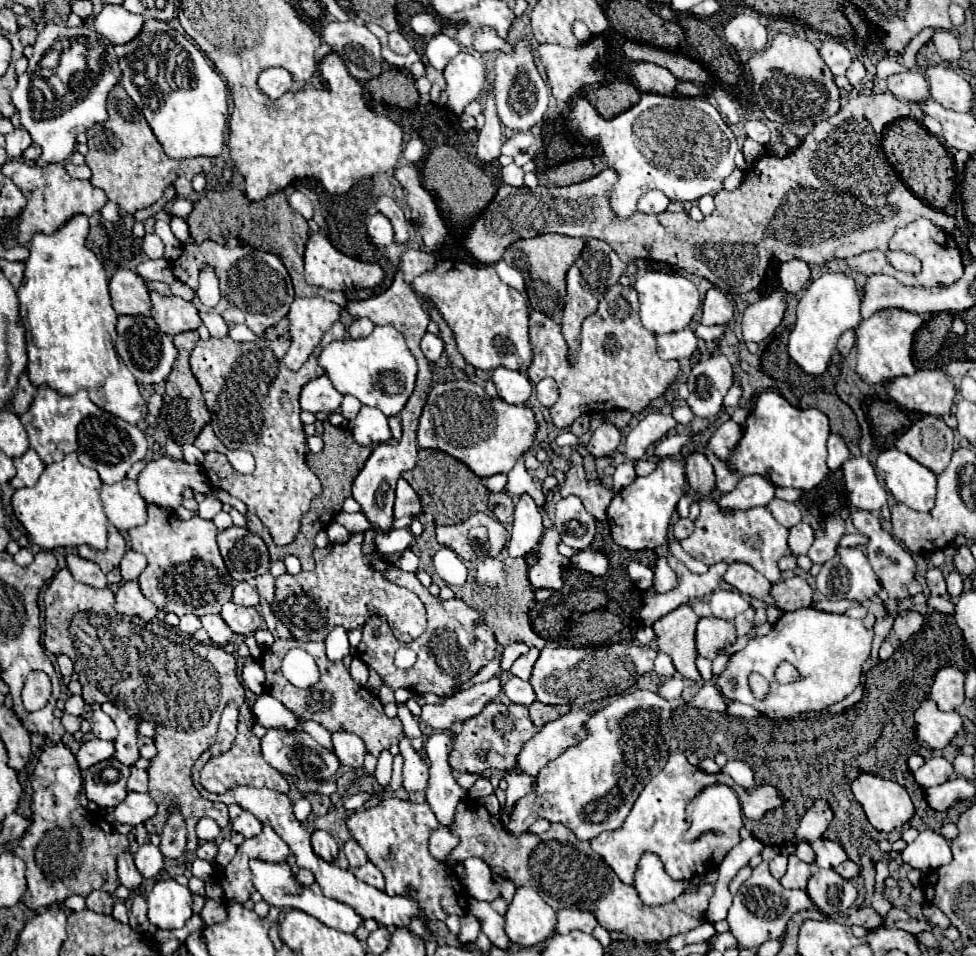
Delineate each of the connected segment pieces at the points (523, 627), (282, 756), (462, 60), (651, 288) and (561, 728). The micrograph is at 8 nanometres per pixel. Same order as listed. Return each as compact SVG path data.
M509 554L499 555L499 560L506 566L506 588L494 592L490 586L474 584L474 576L468 576L464 586L450 586L450 590L454 592L454 596L458 600L466 602L470 608L480 612L482 622L494 632L500 646L514 644L514 642L524 642L526 646L536 646L538 650L546 648L548 642L532 632L530 620L528 620L528 606L534 600L534 590L532 590L532 584L528 580L526 560L524 558L510 558Z
M270 728L262 738L262 756L270 766L280 770L282 774L316 780L316 782L332 778L340 768L338 756L334 756L330 748L320 746L310 734L304 734L304 732L284 732L284 730Z
M460 52L444 68L450 110L458 116L486 88L486 68L480 54Z
M646 272L636 280L636 292L640 300L640 318L642 324L654 334L670 334L676 330L688 328L690 320L694 318L700 306L700 294L696 286L680 276L680 274L666 274L666 272Z
M576 710L560 716L554 722L548 722L542 726L522 748L518 754L516 766L520 772L528 776L536 776L540 768L544 768L550 760L554 760L564 748L576 742L578 738L584 738L586 732L582 724L588 720L592 712L588 710Z

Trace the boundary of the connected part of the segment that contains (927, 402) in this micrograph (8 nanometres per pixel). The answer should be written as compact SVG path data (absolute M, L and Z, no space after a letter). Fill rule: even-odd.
M918 370L914 376L894 378L884 392L902 408L932 416L950 414L956 396L954 382L944 370Z

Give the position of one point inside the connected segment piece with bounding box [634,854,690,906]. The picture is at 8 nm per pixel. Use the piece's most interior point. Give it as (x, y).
(654, 886)

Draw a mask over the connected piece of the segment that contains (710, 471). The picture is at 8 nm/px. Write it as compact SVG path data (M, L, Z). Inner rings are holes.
M688 454L686 456L686 476L692 492L710 496L716 490L716 476L712 464L706 460L704 454Z

